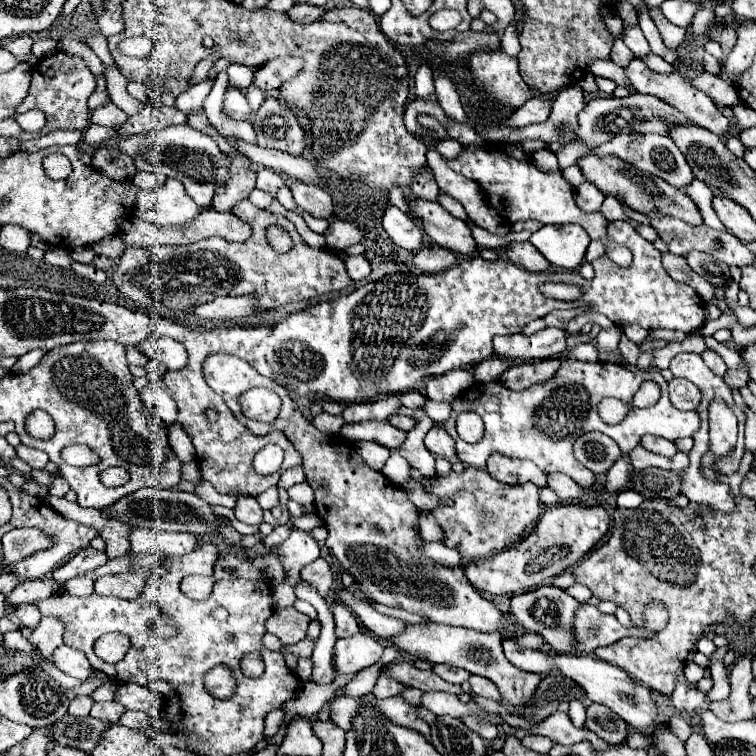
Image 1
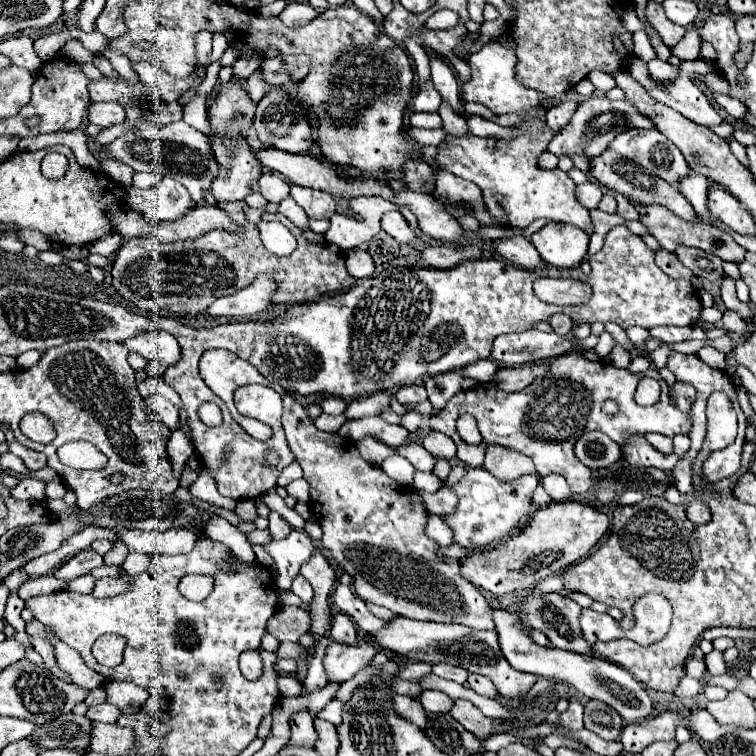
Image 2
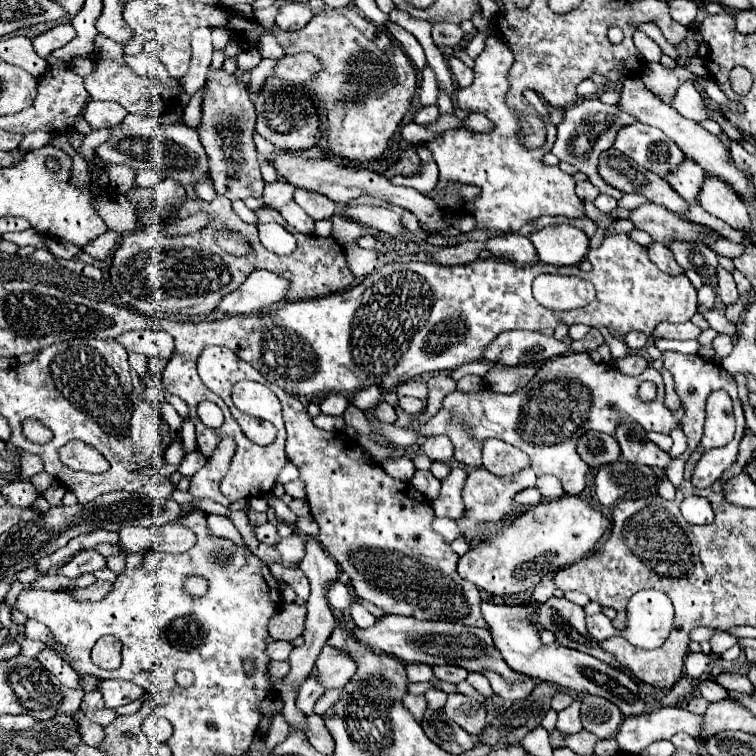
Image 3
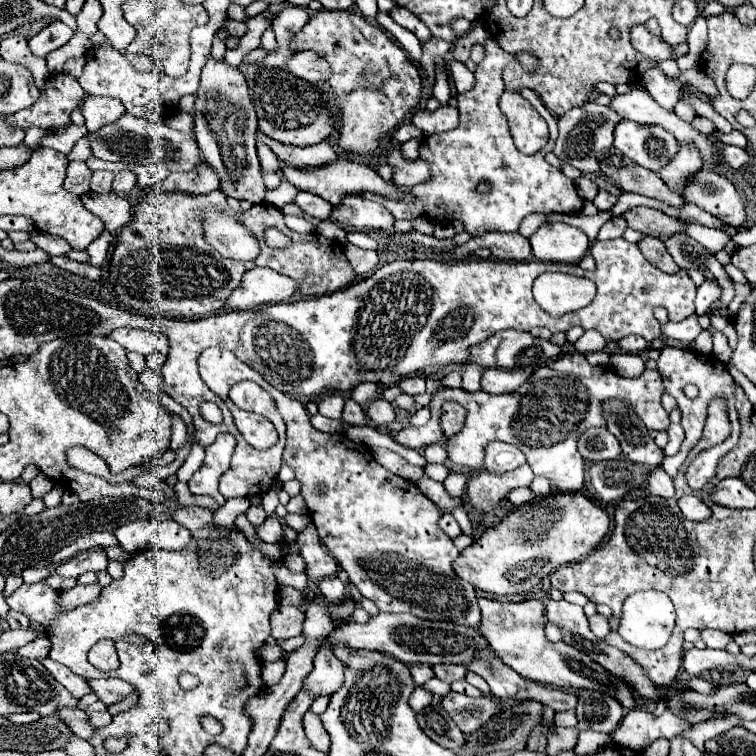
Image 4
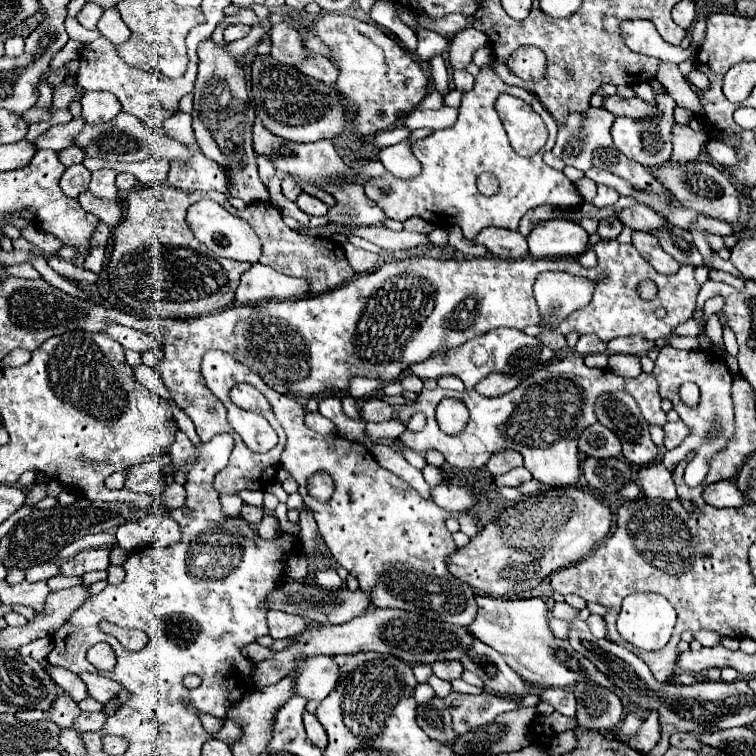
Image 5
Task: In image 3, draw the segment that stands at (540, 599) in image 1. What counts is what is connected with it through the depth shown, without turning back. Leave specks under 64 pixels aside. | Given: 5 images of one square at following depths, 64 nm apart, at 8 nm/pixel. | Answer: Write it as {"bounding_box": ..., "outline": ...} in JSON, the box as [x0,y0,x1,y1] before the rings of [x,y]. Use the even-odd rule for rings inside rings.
{"bounding_box":[536,596,622,670],"outline":[[[552,596],[548,602],[536,606],[536,614],[538,614],[536,622],[542,628],[550,628],[556,632],[558,644],[582,650],[582,652],[602,660],[604,664],[622,670],[616,656],[602,650],[600,644],[592,636],[588,636],[586,614],[584,614],[582,606],[568,602],[566,598],[554,598]]]}

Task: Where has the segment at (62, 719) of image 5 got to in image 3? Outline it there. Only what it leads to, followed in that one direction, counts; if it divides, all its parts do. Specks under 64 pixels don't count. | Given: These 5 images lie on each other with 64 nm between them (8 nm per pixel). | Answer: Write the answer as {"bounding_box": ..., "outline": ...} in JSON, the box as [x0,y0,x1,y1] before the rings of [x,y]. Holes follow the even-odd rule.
{"bounding_box":[70,710,104,746],"outline":[[[82,710],[70,714],[76,724],[78,724],[78,730],[80,730],[80,736],[82,736],[82,742],[88,744],[88,746],[98,746],[100,740],[104,740],[104,728],[100,724],[94,724],[90,722]]]}

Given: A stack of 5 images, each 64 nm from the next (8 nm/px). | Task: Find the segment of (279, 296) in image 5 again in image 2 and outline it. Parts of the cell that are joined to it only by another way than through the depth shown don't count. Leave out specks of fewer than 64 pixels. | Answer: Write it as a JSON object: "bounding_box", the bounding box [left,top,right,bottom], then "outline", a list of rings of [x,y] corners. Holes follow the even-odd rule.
{"bounding_box":[206,274,278,318],"outline":[[[260,274],[234,296],[218,298],[206,312],[210,316],[228,316],[228,318],[254,316],[272,304],[276,288],[278,286],[276,286],[274,278]]]}

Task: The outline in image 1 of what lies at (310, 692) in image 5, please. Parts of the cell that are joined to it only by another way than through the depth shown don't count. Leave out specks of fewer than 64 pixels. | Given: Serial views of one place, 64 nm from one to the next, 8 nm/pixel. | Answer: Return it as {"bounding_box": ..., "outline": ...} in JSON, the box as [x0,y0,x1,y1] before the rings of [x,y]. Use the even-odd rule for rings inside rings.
{"bounding_box":[334,632,384,674],"outline":[[[358,632],[352,638],[336,640],[334,644],[334,670],[340,674],[356,674],[372,666],[384,652],[384,646],[370,634]]]}

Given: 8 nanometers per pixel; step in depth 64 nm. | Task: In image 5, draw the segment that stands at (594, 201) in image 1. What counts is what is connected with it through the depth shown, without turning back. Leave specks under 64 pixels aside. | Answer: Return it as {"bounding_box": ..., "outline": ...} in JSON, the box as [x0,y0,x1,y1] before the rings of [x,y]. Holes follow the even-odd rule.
{"bounding_box":[576,176,596,202],"outline":[[[582,176],[582,178],[576,182],[576,188],[578,188],[582,200],[586,200],[586,202],[590,202],[590,200],[596,196],[596,182],[592,182],[592,180],[586,178],[586,176]]]}

